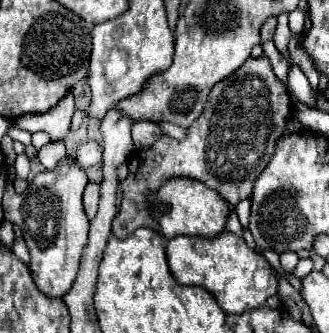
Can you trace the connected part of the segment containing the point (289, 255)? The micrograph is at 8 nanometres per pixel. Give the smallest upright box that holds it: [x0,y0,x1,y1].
[280,252,300,272]

